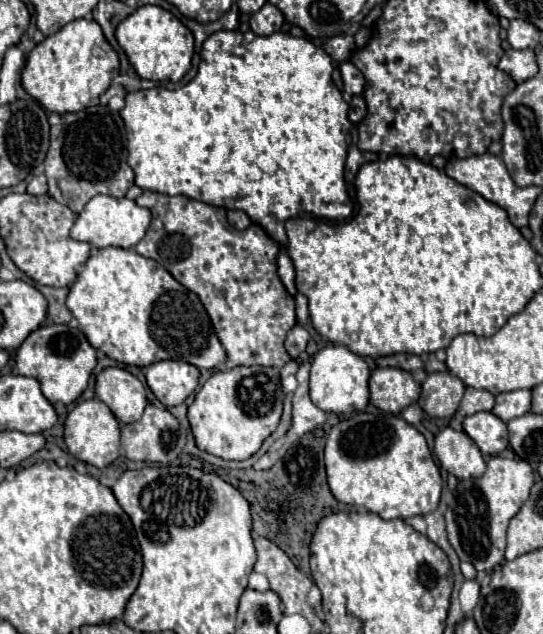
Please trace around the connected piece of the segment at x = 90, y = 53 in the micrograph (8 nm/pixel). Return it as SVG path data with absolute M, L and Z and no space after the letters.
M74 19L28 53L22 85L48 111L62 115L86 109L94 97L100 97L110 87L118 69L118 53L106 41L102 27L94 19Z

